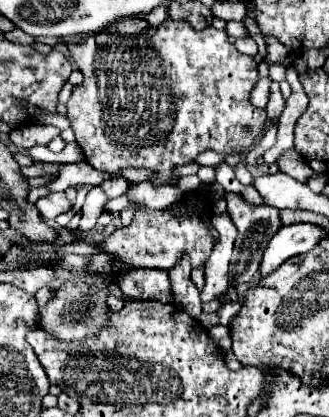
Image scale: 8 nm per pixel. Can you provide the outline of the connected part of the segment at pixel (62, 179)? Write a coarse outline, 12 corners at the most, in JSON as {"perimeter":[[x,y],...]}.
{"perimeter":[[85,160],[61,164],[59,178],[45,187],[52,193],[99,186],[95,168]]}

